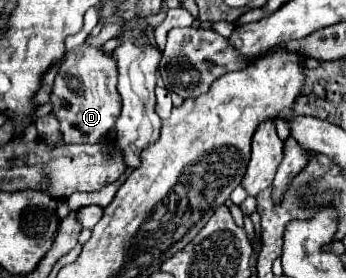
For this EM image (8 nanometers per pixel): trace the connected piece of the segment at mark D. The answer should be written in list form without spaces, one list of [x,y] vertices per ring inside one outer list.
[[[91,44],[69,50],[55,76],[51,104],[53,114],[61,124],[65,144],[95,144],[103,140],[121,112],[121,98],[117,92],[117,64],[113,64],[113,56],[105,54],[101,46]]]

